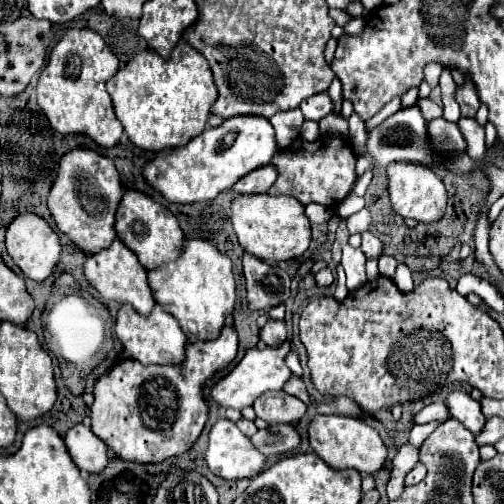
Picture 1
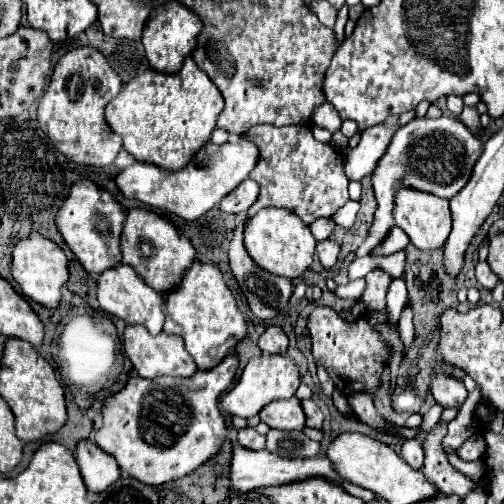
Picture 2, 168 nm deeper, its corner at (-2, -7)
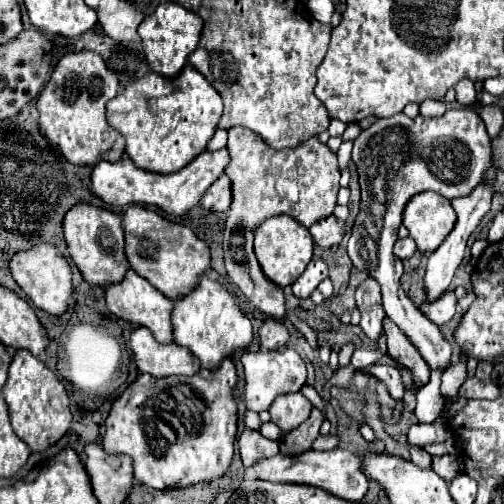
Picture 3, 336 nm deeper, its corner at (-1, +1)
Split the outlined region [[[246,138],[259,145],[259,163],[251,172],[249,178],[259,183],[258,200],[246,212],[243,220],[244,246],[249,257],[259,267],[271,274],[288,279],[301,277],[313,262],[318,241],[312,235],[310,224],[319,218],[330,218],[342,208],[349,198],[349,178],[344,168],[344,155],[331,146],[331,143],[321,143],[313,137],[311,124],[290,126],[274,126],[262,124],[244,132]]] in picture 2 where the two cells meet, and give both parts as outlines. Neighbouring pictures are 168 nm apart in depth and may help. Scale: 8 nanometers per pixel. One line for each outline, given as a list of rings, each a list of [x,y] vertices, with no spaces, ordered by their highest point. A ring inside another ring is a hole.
[[[262,124],[244,132],[244,136],[254,140],[260,151],[259,163],[249,176],[259,183],[259,196],[245,216],[251,217],[268,207],[283,207],[310,225],[319,218],[333,217],[350,199],[344,155],[331,143],[316,140],[311,124],[280,127]]]
[[[268,207],[251,217],[245,216],[243,223],[244,246],[249,257],[263,270],[291,280],[301,277],[309,269],[318,241],[315,241],[310,225],[295,212],[283,207]]]

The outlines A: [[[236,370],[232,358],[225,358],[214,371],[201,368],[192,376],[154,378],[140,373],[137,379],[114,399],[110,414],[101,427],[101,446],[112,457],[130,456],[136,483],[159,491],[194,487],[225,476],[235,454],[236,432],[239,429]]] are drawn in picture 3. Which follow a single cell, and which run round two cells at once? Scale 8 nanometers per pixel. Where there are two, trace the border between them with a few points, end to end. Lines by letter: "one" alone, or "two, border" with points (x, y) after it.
A: one

